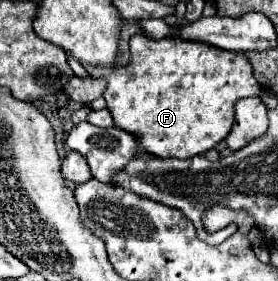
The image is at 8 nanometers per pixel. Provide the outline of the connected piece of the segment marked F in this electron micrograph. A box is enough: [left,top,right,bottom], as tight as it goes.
[84,33,262,159]

